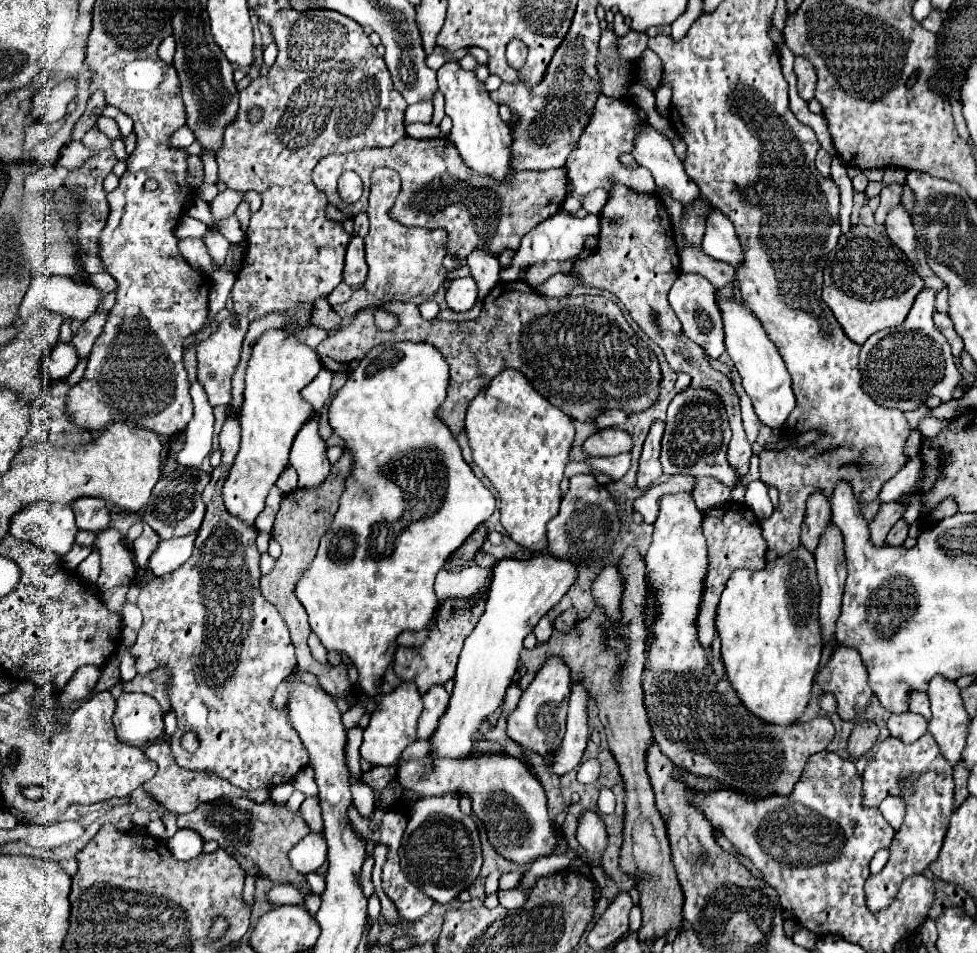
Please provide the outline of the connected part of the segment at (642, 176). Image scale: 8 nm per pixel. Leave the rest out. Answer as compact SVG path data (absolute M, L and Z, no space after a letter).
M603 94L595 100L595 108L593 108L593 114L589 116L589 124L585 126L579 142L575 144L571 156L567 158L567 164L565 164L567 176L573 184L573 194L563 204L563 208L567 212L577 212L581 208L581 200L585 194L593 192L595 188L607 188L607 186L611 186L611 182L627 184L627 187L632 190L640 188L640 191L635 191L639 193L655 191L656 185L649 170L644 167L629 170L625 166L621 166L621 162L619 162L619 156L623 152L631 152L633 138L641 124L643 122L639 120L635 108L631 104L625 104L625 100L609 98Z

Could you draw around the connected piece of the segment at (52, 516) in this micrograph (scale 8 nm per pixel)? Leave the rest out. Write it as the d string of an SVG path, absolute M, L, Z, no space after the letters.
M33 502L29 506L25 506L23 510L19 510L9 524L9 534L31 542L31 544L39 544L45 550L55 552L59 558L71 550L73 542L75 542L75 534L77 534L77 524L75 524L75 514L73 508L67 504L53 504L53 502Z

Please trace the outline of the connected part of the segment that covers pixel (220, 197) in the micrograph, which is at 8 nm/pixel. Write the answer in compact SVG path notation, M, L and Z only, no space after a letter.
M223 190L223 192L217 194L217 198L215 198L209 206L211 206L213 216L215 216L217 220L221 220L221 218L231 216L243 200L245 200L245 198L243 198L241 192L235 192L235 190Z

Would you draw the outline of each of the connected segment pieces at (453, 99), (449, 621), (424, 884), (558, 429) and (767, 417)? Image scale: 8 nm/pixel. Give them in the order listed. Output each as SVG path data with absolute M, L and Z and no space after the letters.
M447 62L437 70L439 90L445 96L445 114L453 120L449 140L459 150L463 162L481 176L505 182L511 168L511 128L499 118L497 104L489 98L487 88L475 78L473 72L461 70L457 62Z
M479 592L463 600L449 598L449 600L439 602L435 616L433 616L433 626L427 634L425 644L421 648L403 648L403 646L397 648L395 662L393 662L397 676L405 682L415 682L421 694L427 694L427 690L435 684L443 686L447 680L453 680L463 642L469 636L469 632L475 630L477 620L481 618L485 610L485 602L487 602L487 592Z
M451 794L443 798L419 798L415 806L411 808L399 850L401 868L405 876L435 902L451 902L461 890L469 888L481 870L483 856L477 824L471 816L461 814L459 800Z
M503 370L497 374L491 384L475 396L467 408L467 420L465 420L465 432L469 436L469 444L473 448L473 460L481 468L481 472L489 478L489 482L495 486L499 500L501 500L501 526L507 530L507 536L517 542L523 548L529 548L533 552L547 548L547 522L559 512L561 504L561 480L563 472L569 460L569 452L575 438L575 428L571 418L549 404L549 400L543 400L531 384L527 384L527 378L521 372L515 370Z
M719 300L719 306L723 310L723 322L725 322L725 346L727 354L733 360L733 366L743 378L743 390L753 402L753 410L761 424L781 430L795 408L795 396L791 390L791 376L787 376L787 370L783 366L783 360L775 348L767 340L767 334L763 332L763 326L757 316L751 314L751 310L743 308L737 300Z

